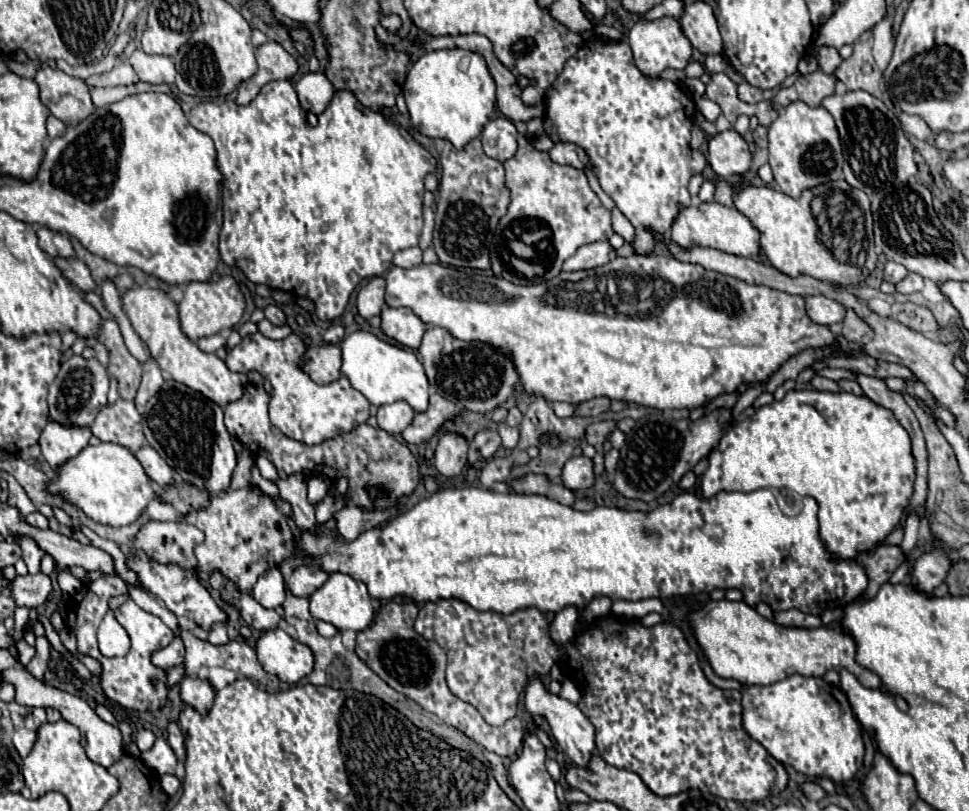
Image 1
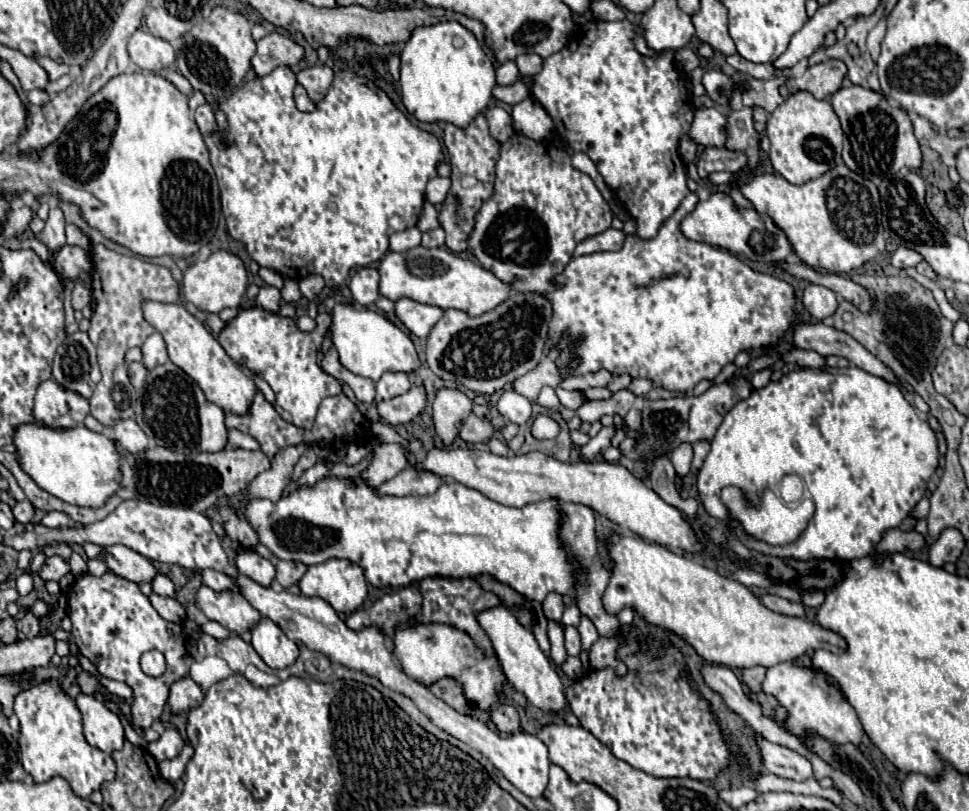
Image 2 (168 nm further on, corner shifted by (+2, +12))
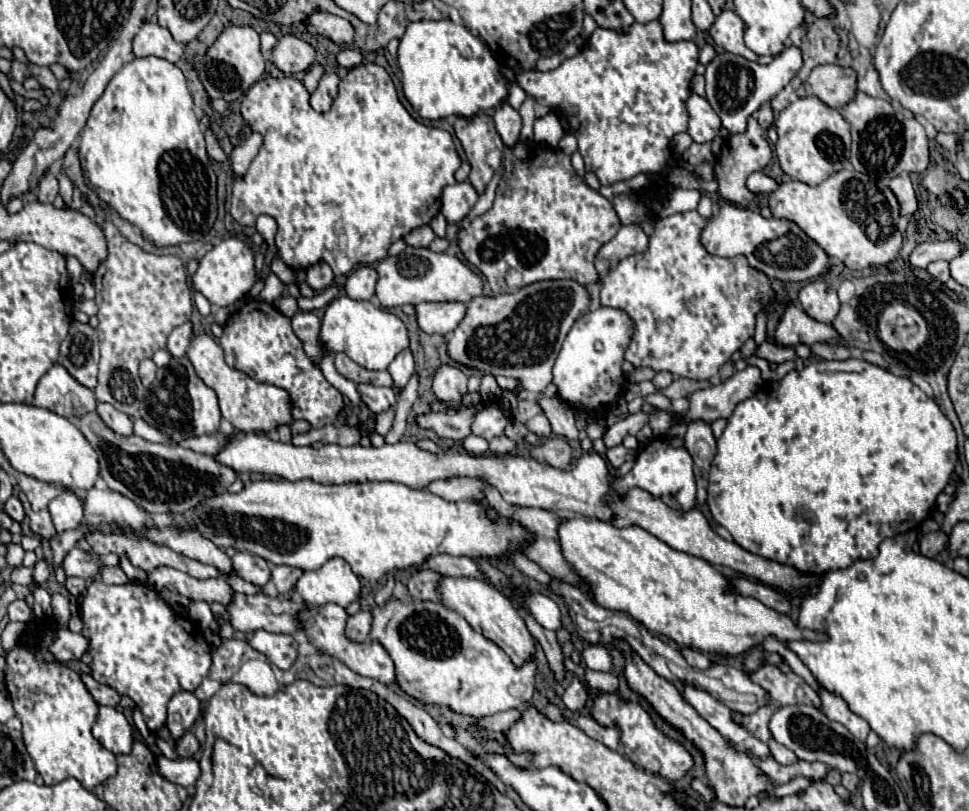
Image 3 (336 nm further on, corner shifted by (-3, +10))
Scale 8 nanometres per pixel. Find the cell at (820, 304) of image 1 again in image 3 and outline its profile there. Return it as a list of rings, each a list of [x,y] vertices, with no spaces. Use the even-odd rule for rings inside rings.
[[[811,281],[799,291],[801,307],[809,317],[821,323],[831,323],[839,313],[839,299],[835,287],[825,281]]]

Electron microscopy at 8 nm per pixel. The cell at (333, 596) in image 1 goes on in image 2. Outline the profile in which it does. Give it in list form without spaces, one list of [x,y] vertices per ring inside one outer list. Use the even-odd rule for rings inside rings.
[[[346,559],[310,565],[298,587],[306,597],[324,597],[338,613],[356,611],[368,593],[362,569]]]

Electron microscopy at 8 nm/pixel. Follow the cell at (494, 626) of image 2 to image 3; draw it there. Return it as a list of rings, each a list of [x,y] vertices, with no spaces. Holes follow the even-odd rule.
[[[443,575],[439,589],[443,595],[443,603],[449,609],[463,615],[475,631],[481,631],[489,641],[499,645],[517,667],[521,667],[521,663],[527,663],[529,659],[535,659],[537,643],[535,643],[533,635],[529,635],[525,621],[521,619],[521,615],[517,615],[517,609],[513,607],[513,603],[505,595],[501,595],[495,587],[491,587],[487,581],[463,579],[463,577],[455,579],[455,577]]]

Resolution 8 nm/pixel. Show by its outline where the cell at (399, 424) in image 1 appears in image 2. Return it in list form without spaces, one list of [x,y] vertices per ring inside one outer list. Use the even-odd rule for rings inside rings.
[[[388,371],[376,381],[376,401],[406,393],[410,389],[410,377],[402,371]]]

